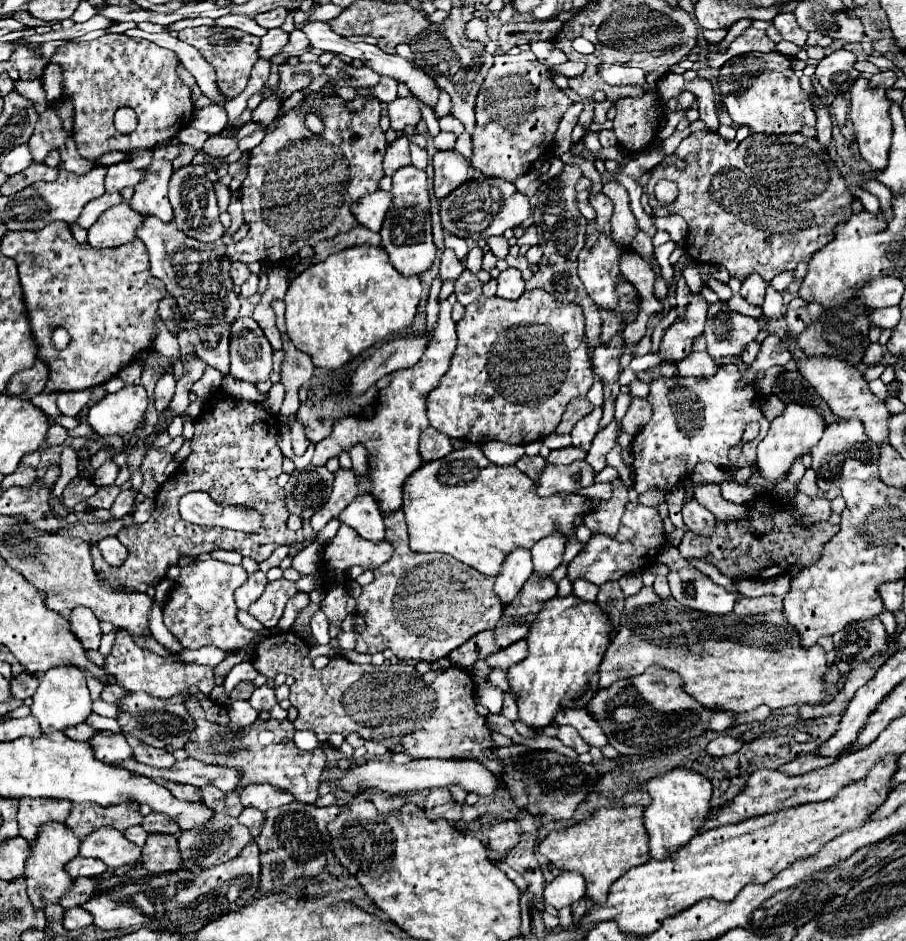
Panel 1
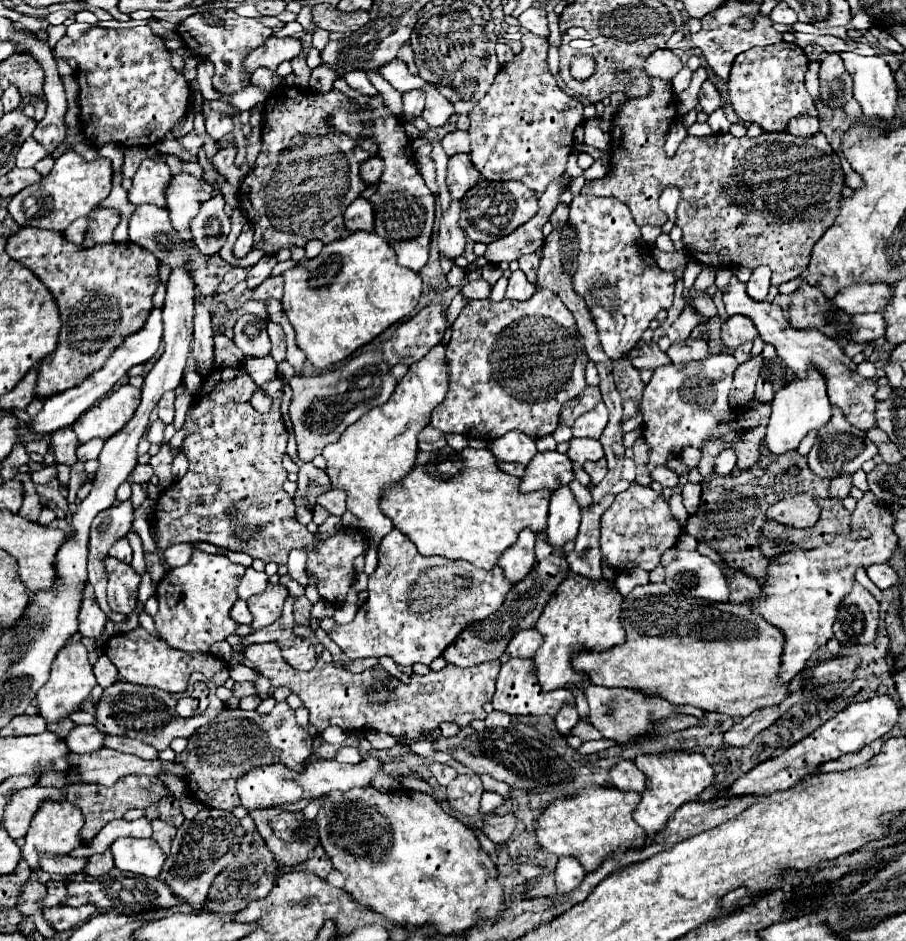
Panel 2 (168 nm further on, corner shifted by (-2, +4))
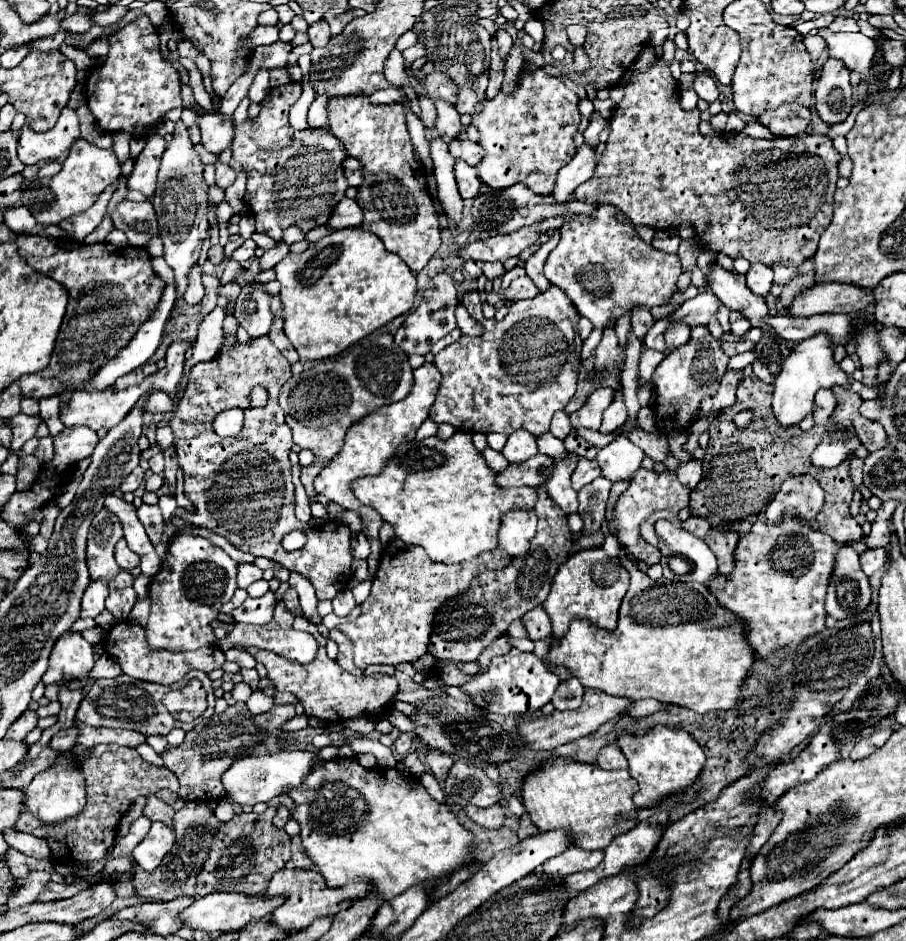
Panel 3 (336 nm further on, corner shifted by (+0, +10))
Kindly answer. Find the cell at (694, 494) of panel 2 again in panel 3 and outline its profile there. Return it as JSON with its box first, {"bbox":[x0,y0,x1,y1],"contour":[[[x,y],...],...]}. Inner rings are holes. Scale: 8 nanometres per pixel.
{"bbox":[676,457,702,487],"contour":[[[690,457],[688,461],[680,461],[678,469],[676,469],[676,475],[678,475],[678,481],[686,487],[696,487],[698,481],[702,479],[702,461]]]}

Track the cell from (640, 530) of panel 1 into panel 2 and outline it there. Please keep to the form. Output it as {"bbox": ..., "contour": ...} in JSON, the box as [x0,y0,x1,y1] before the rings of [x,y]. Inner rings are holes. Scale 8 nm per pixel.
{"bbox":[600,483,680,571],"contour":[[[630,483],[630,487],[616,495],[614,503],[604,511],[600,521],[600,549],[602,561],[614,571],[628,571],[642,567],[652,571],[666,549],[676,545],[680,535],[680,525],[670,515],[668,503],[662,493],[656,493],[650,487]]]}

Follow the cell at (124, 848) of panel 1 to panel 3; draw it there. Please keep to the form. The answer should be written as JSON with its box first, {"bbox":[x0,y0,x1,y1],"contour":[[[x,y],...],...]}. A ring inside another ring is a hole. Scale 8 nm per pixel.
{"bbox":[132,821,176,871],"contour":[[[156,821],[156,823],[152,823],[148,837],[132,851],[132,857],[136,859],[140,869],[152,871],[170,853],[170,849],[174,847],[174,841],[176,841],[174,829]]]}

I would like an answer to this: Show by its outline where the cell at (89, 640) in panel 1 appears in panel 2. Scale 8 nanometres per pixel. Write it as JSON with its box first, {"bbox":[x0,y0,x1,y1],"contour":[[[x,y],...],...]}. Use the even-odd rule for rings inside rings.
{"bbox":[78,597,106,639],"contour":[[[84,597],[78,615],[78,631],[82,633],[82,637],[88,639],[102,637],[104,623],[106,623],[106,615],[100,611],[100,607],[90,597]]]}

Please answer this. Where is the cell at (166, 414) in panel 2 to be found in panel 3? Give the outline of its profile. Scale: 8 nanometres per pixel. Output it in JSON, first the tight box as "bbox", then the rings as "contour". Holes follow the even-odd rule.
{"bbox":[144,391,174,413],"contour":[[[152,391],[144,403],[144,411],[150,411],[150,413],[158,413],[158,411],[172,411],[174,407],[174,401],[168,393],[164,391]]]}

